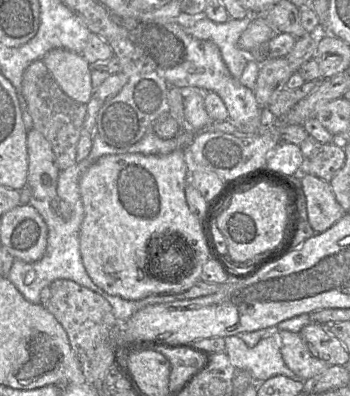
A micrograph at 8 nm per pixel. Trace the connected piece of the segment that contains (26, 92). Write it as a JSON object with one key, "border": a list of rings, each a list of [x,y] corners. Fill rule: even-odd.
{"border":[[[42,60],[32,62],[24,71],[22,94],[32,119],[32,127],[41,132],[51,144],[59,170],[67,170],[77,163],[76,146],[86,117],[86,104],[81,104],[66,95]]]}

